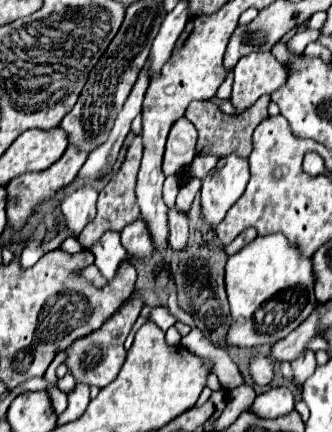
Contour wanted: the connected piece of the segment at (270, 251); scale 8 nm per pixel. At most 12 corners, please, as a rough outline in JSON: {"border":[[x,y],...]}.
{"border":[[285,236],[227,258],[227,344],[273,346],[313,310]]}

